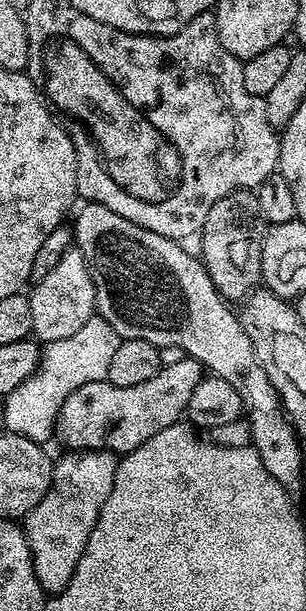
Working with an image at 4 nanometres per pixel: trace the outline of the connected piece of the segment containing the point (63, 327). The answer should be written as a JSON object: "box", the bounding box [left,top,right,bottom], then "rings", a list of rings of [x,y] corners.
{"box":[33,249,96,345],"rings":[[[72,249],[57,261],[50,273],[45,273],[34,284],[33,306],[35,309],[34,338],[40,344],[46,345],[53,341],[61,341],[61,337],[73,337],[77,329],[85,325],[92,315],[96,314],[95,290],[93,277],[89,273],[89,265],[85,257],[77,249]]]}

